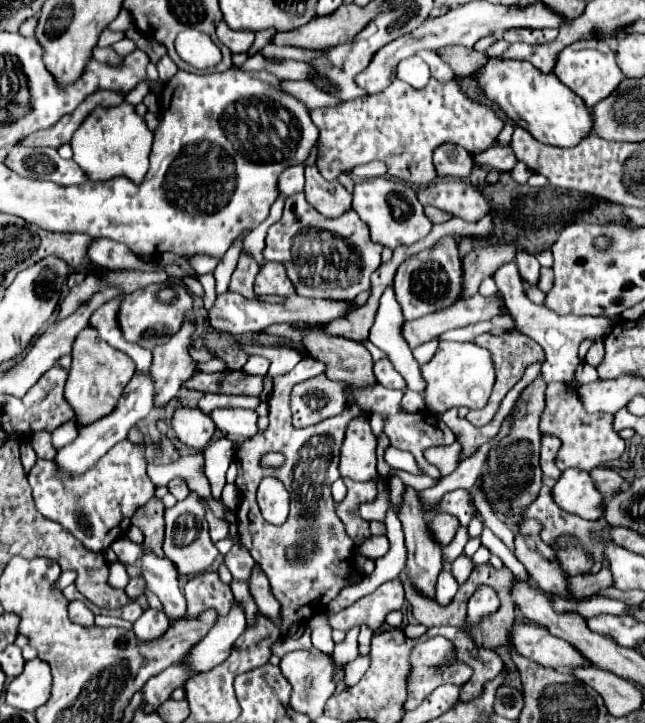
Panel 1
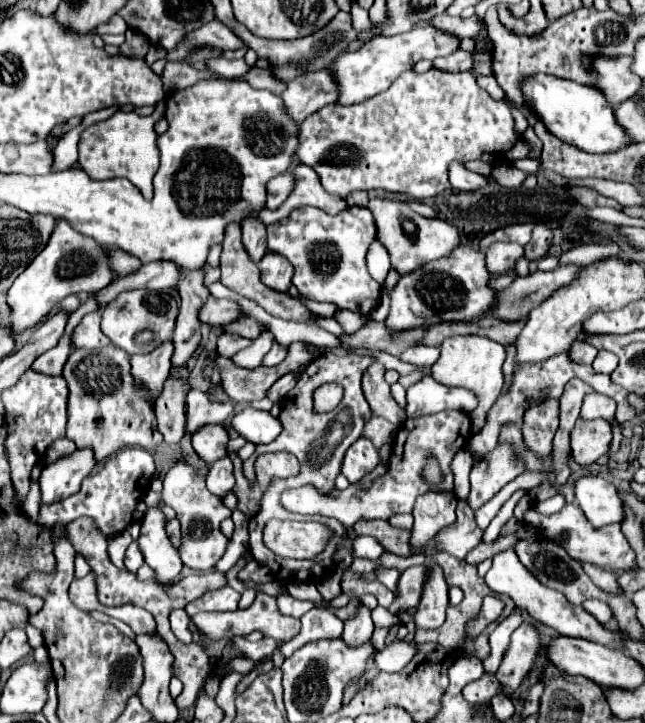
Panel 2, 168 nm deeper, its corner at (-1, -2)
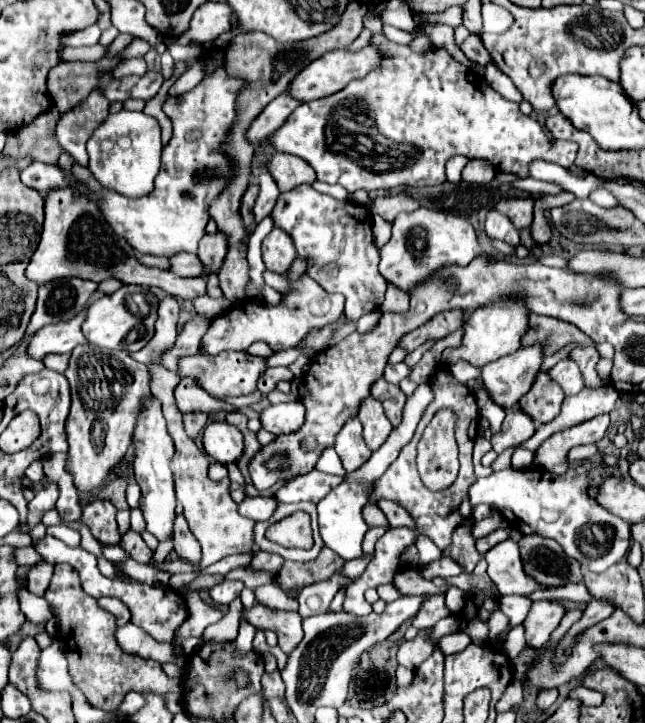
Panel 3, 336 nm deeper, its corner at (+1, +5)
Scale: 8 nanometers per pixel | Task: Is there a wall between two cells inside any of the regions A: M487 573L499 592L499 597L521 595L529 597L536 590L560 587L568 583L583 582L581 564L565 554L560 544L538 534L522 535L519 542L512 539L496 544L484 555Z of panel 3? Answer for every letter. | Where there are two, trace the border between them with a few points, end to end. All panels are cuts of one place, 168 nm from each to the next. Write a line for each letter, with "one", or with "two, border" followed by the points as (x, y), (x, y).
A: two, border (518, 543), (518, 552), (523, 570), (539, 583), (544, 583), (547, 586)

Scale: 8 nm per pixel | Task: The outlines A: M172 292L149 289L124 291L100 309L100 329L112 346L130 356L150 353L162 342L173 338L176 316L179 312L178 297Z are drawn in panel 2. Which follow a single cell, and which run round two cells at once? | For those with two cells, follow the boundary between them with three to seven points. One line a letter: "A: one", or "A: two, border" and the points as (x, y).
A: one

